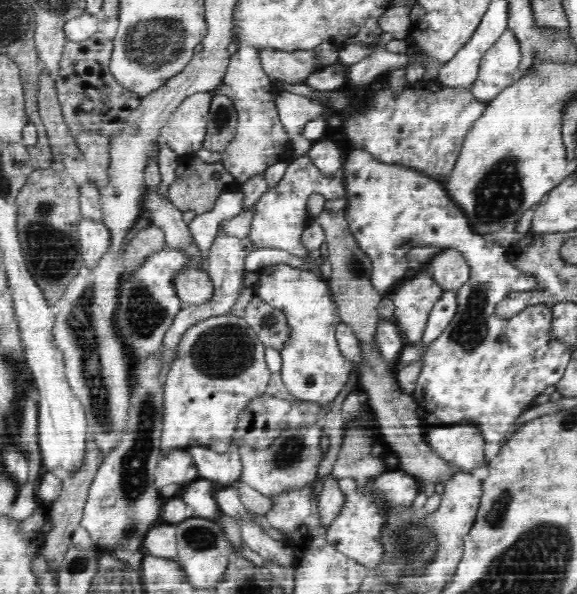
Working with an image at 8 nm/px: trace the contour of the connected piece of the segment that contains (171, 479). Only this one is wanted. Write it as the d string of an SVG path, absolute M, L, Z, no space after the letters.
M173 448L172 451L160 455L157 465L155 485L158 489L171 483L191 483L199 478L193 456L187 449Z

